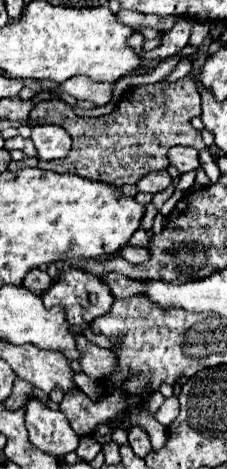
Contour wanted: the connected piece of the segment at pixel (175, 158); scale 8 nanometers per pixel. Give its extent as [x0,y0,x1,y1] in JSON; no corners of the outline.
[168,146,200,172]

